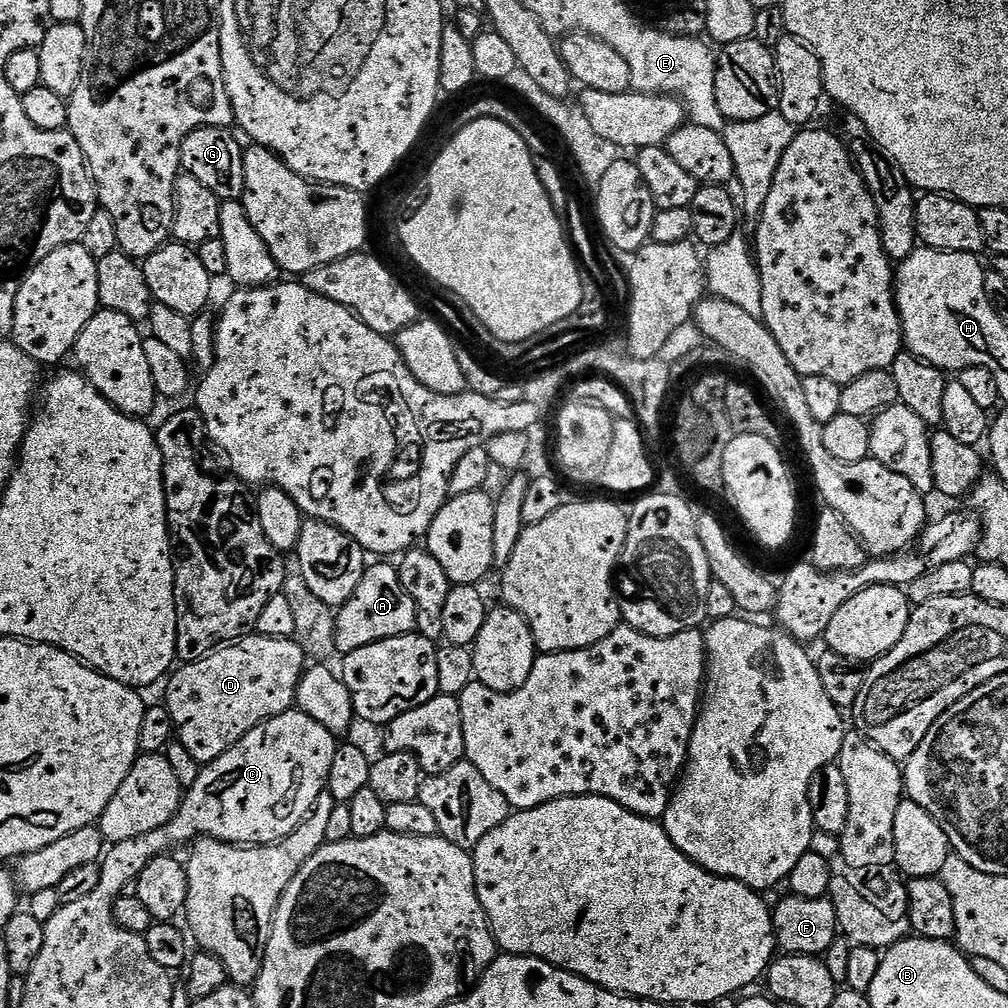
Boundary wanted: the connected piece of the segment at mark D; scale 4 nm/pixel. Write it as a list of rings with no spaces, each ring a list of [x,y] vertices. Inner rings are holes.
[[[259,634],[242,636],[209,652],[200,660],[181,663],[166,680],[166,707],[172,719],[175,739],[180,740],[186,750],[190,750],[191,756],[201,766],[214,762],[264,720],[287,712],[295,705],[298,682],[305,667],[306,657],[295,639],[283,640]]]

